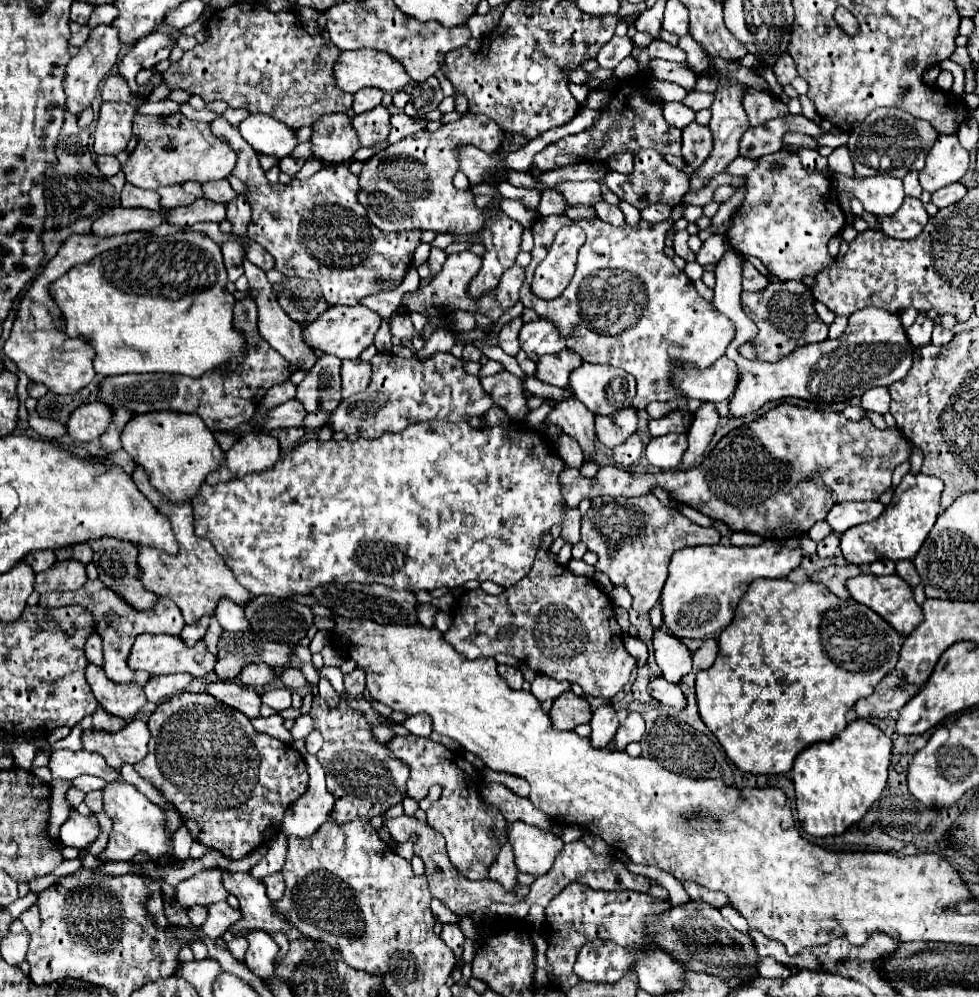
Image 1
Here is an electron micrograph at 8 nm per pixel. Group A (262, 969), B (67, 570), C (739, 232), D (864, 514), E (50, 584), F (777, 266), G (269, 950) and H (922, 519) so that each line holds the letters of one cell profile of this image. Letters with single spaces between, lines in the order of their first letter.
A G
B E
C F
D
H

